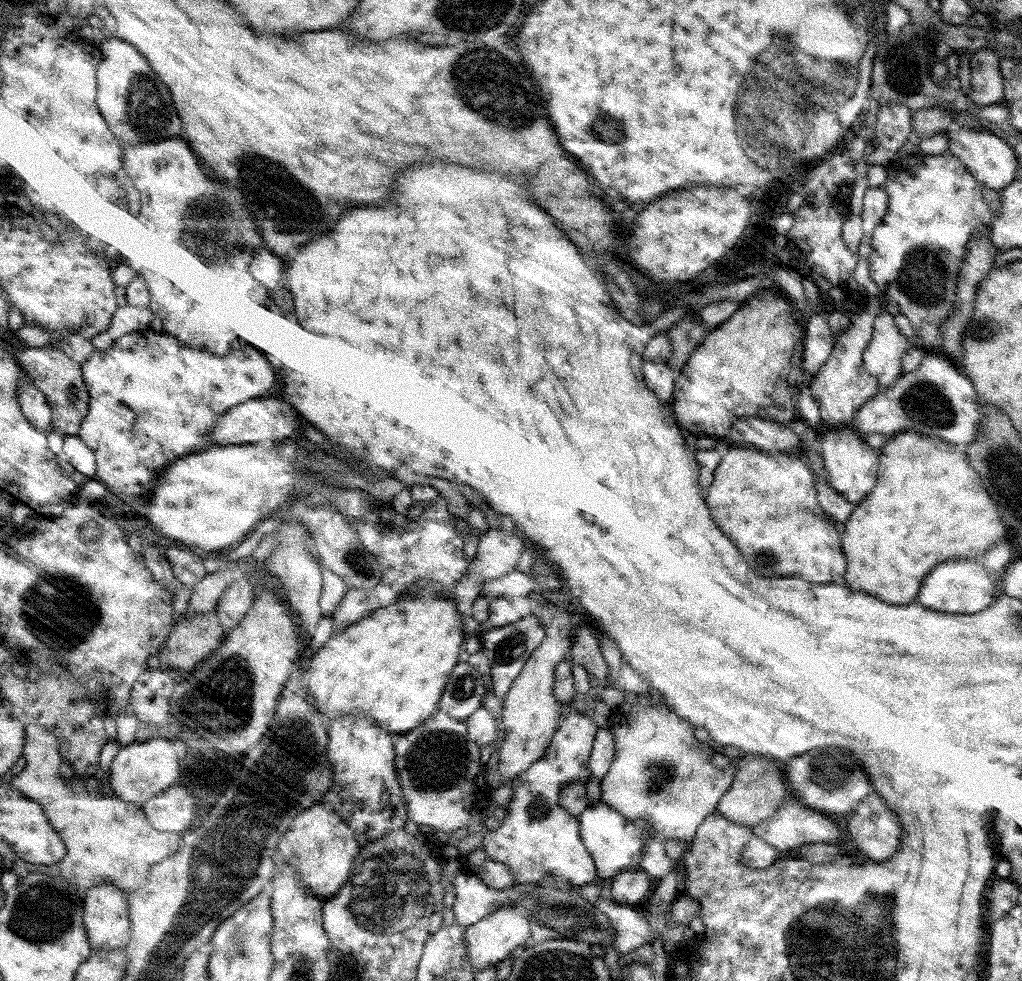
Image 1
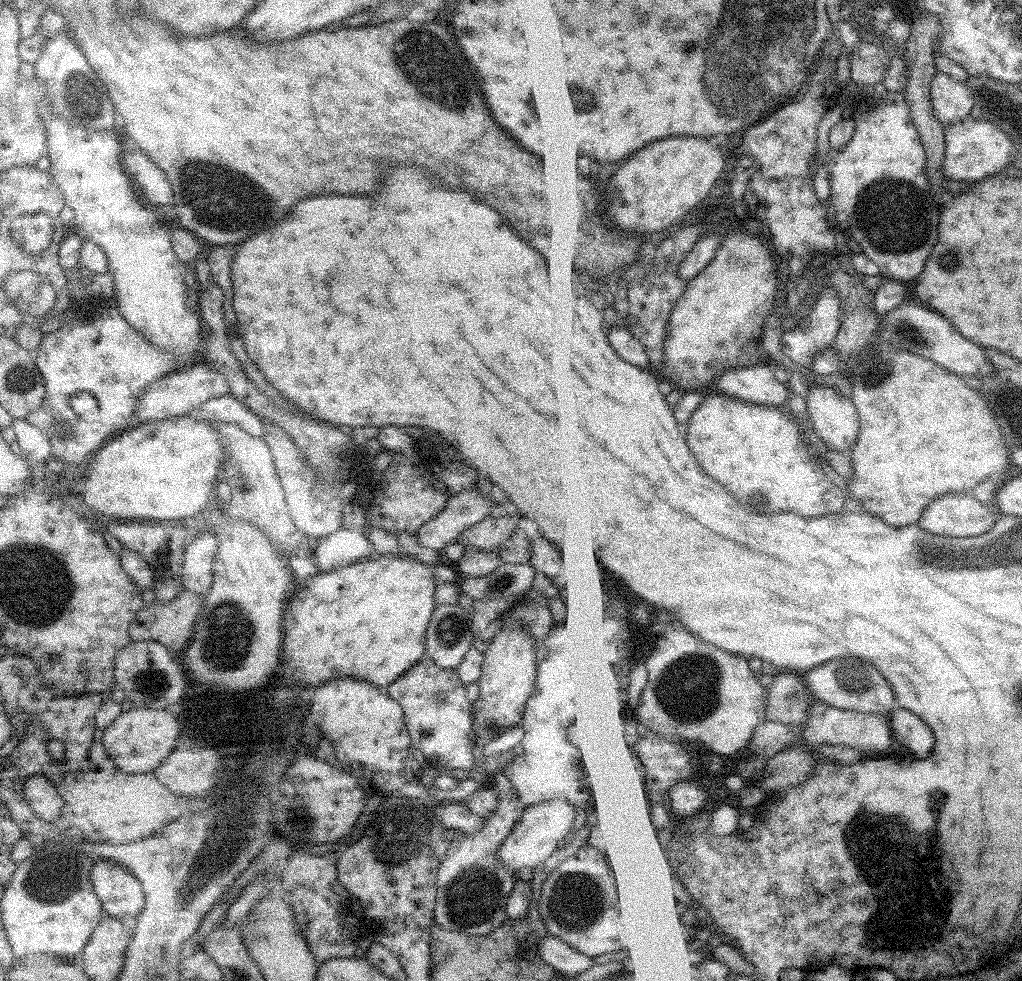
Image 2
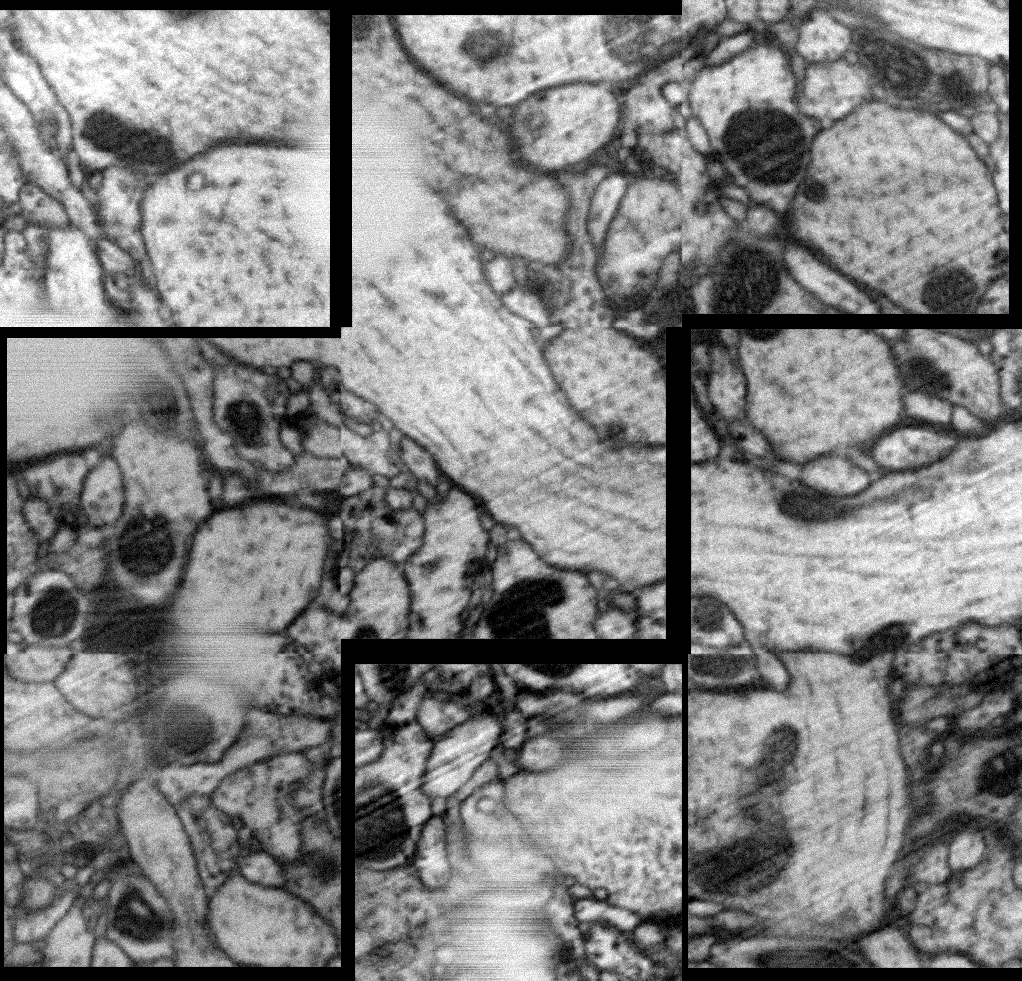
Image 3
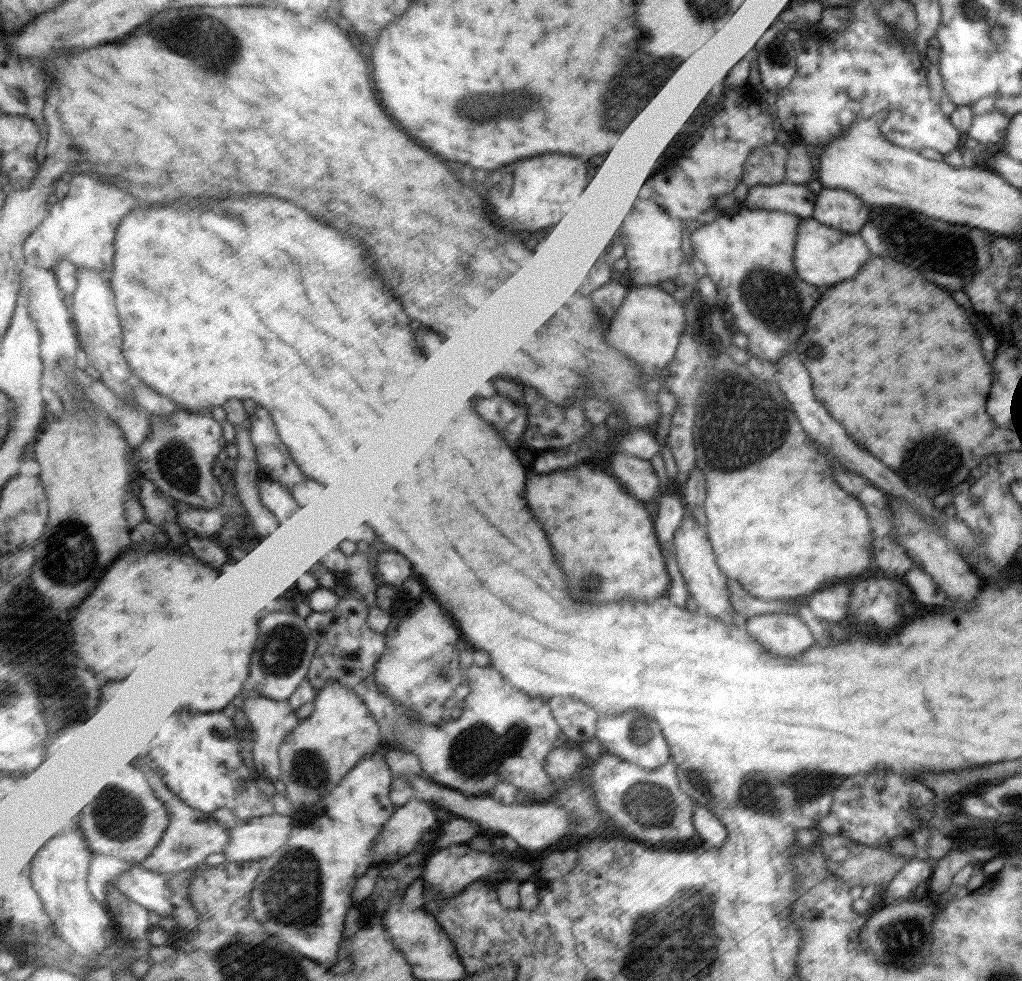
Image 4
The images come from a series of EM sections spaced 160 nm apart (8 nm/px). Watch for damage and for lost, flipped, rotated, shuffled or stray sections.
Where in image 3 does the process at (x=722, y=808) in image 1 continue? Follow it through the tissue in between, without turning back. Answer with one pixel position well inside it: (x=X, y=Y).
(x=615, y=628)

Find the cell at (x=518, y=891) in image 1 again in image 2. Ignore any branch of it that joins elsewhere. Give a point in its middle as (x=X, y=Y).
(x=458, y=817)

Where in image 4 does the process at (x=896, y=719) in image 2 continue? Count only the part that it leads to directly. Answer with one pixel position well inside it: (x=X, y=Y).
(x=709, y=831)

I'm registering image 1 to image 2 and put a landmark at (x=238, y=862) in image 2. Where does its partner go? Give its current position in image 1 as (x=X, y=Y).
(x=224, y=913)

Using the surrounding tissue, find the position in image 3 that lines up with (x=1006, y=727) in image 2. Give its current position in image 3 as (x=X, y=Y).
(x=858, y=663)

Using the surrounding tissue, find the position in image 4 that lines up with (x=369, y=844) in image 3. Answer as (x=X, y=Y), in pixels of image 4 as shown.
(x=279, y=927)

